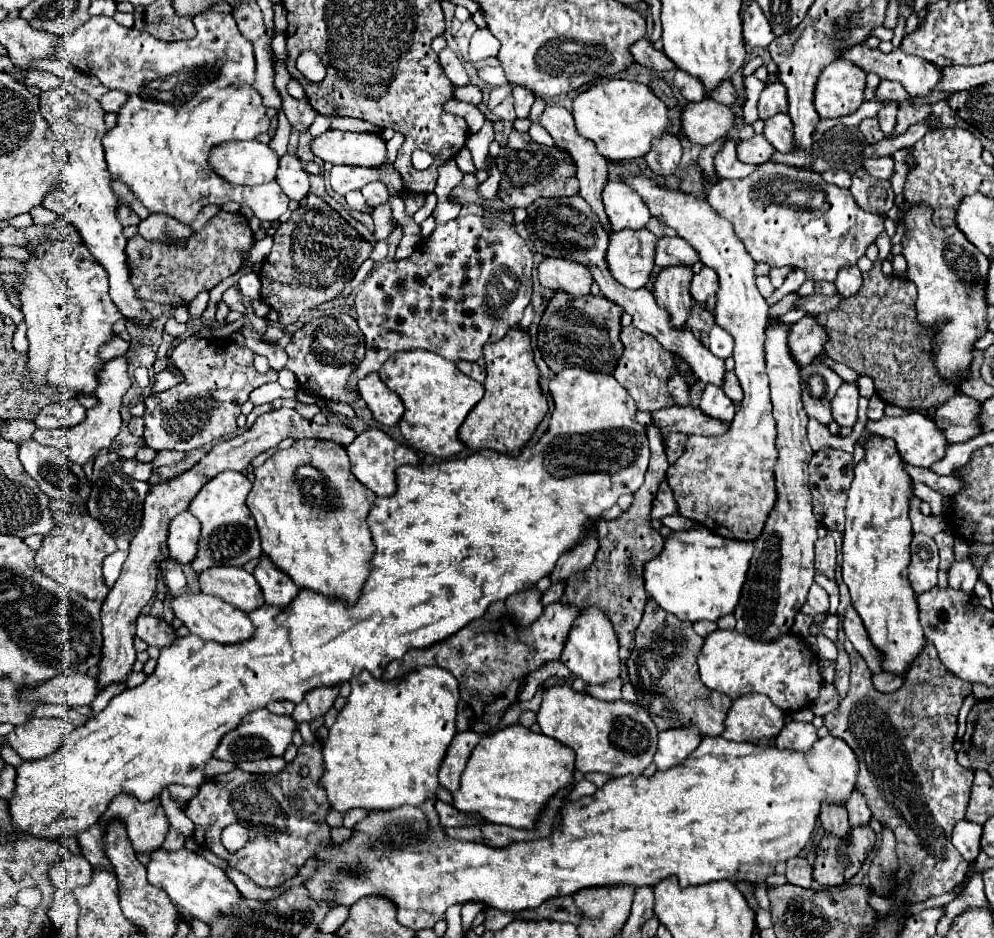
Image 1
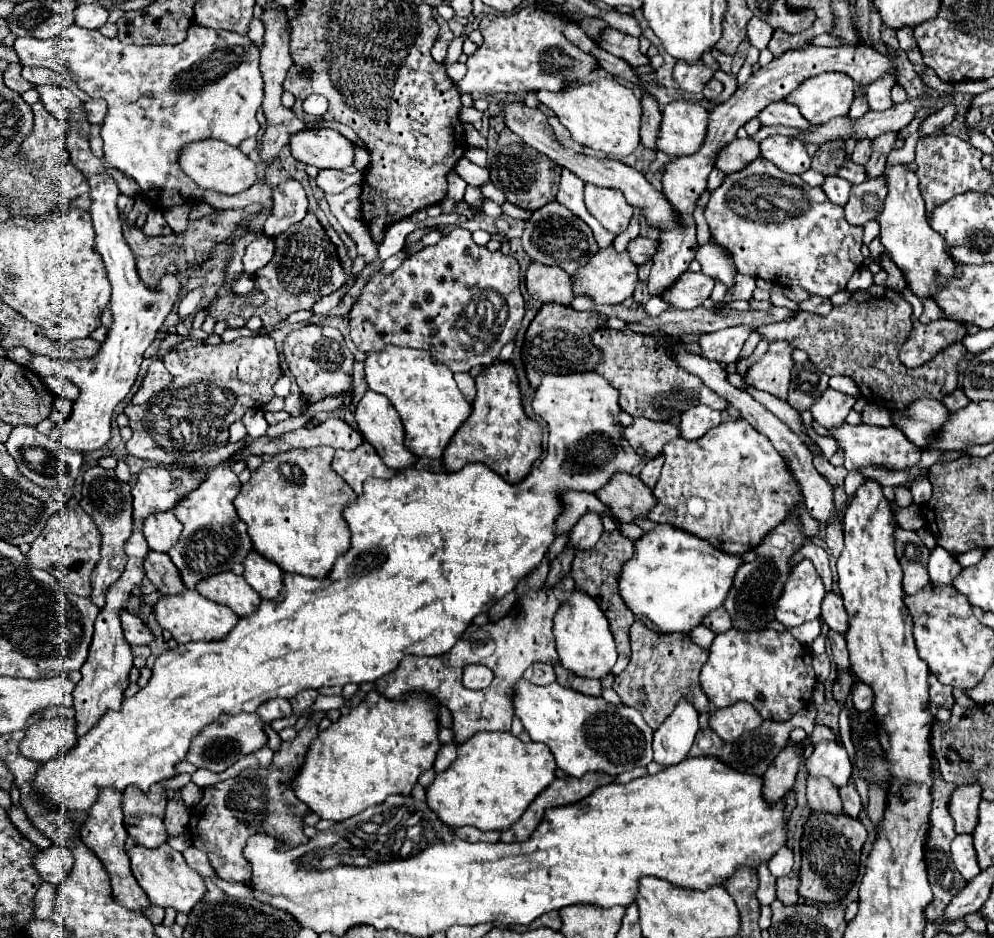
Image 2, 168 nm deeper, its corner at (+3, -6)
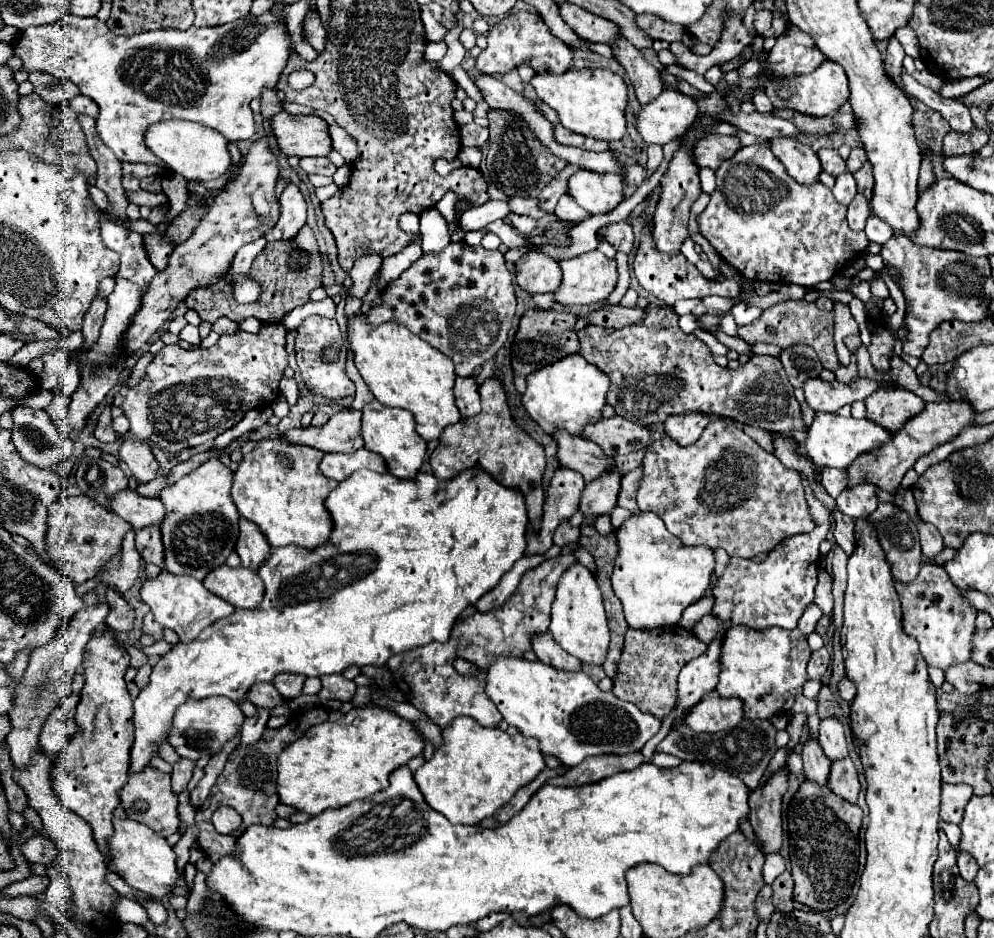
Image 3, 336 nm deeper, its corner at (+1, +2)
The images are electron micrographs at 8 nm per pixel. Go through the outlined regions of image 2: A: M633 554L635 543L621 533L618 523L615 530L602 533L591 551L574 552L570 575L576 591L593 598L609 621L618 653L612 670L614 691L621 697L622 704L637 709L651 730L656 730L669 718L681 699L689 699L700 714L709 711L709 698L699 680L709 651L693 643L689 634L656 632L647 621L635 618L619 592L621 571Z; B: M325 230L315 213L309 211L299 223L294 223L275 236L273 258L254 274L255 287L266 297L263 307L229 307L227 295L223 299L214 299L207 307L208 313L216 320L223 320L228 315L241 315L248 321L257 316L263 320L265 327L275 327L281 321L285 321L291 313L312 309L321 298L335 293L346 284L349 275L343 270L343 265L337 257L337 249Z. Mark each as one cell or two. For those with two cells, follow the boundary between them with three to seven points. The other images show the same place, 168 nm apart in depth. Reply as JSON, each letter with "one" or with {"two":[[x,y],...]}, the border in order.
{"A":{"two":[[636,618],[628,630],[631,652],[629,660],[624,668],[615,676]]},"B":"one"}

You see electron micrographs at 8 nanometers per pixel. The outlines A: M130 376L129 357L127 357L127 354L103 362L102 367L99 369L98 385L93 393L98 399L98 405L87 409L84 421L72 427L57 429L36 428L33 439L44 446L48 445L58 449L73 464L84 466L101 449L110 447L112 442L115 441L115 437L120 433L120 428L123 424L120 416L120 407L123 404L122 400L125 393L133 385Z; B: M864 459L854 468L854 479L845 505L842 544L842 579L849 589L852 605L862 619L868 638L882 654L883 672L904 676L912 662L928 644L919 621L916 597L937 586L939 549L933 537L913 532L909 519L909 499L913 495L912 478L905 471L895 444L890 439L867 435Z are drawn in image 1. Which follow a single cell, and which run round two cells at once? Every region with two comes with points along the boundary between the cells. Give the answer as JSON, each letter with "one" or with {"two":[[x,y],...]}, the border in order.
{"A":"one","B":{"two":[[913,532],[909,543],[910,559],[907,567],[907,578],[916,596]]}}

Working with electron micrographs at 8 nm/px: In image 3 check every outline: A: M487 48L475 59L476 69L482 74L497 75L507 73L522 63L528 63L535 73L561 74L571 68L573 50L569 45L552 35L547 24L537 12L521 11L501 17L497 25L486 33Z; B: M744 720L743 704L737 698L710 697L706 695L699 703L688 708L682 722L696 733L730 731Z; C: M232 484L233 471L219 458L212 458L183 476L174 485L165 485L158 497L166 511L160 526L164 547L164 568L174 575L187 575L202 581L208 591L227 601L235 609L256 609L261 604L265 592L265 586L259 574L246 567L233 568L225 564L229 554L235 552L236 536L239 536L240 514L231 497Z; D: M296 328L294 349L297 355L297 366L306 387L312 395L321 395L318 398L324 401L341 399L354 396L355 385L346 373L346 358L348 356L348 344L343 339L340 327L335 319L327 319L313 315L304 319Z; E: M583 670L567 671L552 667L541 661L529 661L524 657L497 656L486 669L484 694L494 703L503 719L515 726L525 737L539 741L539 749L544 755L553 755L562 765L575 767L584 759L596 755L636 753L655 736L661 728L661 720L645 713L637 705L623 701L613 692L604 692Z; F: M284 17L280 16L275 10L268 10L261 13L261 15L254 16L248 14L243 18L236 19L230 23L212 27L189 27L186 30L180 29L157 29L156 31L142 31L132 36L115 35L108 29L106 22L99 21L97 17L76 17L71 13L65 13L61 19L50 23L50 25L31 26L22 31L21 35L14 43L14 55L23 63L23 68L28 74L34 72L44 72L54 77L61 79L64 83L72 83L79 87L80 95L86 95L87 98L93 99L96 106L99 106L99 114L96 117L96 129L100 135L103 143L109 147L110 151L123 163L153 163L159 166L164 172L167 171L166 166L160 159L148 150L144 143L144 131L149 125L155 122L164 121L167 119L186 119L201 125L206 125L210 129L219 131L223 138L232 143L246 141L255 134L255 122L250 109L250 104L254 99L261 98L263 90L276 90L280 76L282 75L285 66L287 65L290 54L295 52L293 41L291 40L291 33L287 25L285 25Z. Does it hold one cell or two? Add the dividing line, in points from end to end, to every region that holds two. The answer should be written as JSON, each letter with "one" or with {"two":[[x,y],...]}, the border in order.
{"A":"one","B":"one","C":{"two":[[224,564],[219,564],[213,568],[202,579],[202,582]]},"D":"one","E":"one","F":"one"}

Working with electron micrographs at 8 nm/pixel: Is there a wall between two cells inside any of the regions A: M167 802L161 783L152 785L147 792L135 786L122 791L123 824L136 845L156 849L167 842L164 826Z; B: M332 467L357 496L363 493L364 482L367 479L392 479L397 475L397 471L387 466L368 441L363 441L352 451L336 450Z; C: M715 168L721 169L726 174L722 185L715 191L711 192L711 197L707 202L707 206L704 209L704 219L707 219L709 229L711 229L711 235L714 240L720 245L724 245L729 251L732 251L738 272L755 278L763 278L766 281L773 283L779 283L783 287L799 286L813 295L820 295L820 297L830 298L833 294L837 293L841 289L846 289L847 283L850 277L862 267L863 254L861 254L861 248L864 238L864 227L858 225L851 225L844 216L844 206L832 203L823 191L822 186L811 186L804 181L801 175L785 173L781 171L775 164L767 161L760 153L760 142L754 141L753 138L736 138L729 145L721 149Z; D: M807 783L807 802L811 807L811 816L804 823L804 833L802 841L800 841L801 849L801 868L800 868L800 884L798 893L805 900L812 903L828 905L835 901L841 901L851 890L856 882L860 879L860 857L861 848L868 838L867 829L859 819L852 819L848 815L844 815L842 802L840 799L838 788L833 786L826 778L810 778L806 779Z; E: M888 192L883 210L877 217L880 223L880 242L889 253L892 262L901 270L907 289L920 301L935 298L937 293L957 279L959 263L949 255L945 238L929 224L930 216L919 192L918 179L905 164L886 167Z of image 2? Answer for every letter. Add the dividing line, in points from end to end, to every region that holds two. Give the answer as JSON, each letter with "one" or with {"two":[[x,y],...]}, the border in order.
{"A":"one","B":"one","C":{"two":[[760,156],[752,160],[743,169],[726,175]]},"D":{"two":[[811,812],[829,813],[834,816],[843,814]]},"E":"one"}

